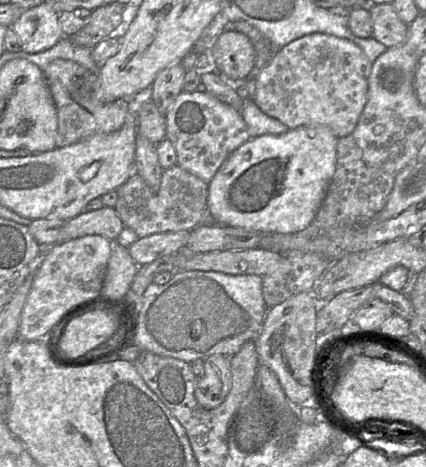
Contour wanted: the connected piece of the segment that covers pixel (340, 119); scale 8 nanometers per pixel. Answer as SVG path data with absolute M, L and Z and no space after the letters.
M326 33L308 34L277 50L272 60L256 75L254 101L265 114L278 119L289 129L323 125L341 138L352 133L367 102L372 63L363 50L348 39Z

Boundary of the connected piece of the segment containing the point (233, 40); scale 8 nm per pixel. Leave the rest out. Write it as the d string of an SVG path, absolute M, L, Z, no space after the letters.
M226 31L214 41L209 55L216 72L224 79L249 78L255 62L255 49L242 32Z

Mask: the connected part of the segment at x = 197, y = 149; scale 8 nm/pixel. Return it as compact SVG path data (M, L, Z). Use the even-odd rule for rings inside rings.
M182 90L166 113L166 138L176 150L177 165L209 184L230 154L250 136L242 115L233 107L208 92Z

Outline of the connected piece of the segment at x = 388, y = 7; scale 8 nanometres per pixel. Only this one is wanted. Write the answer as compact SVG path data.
M392 3L372 4L368 9L373 23L372 37L387 48L403 43L407 37L408 24L395 12Z

